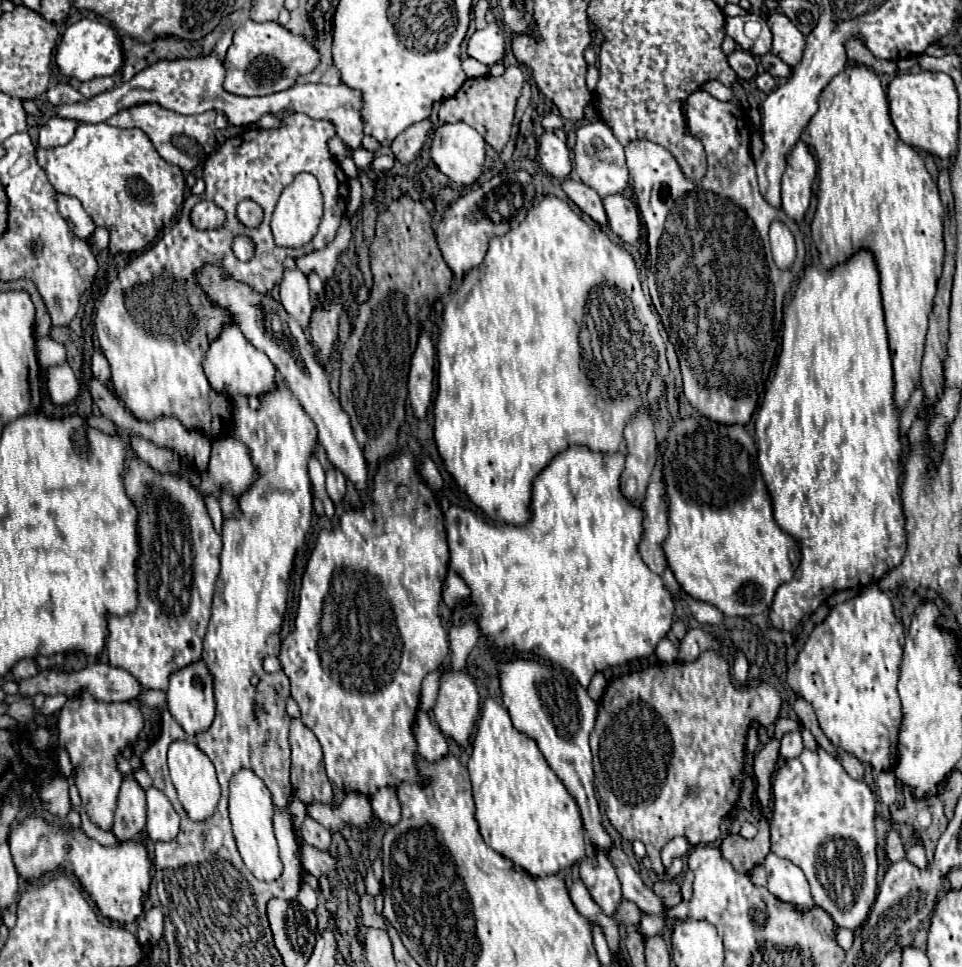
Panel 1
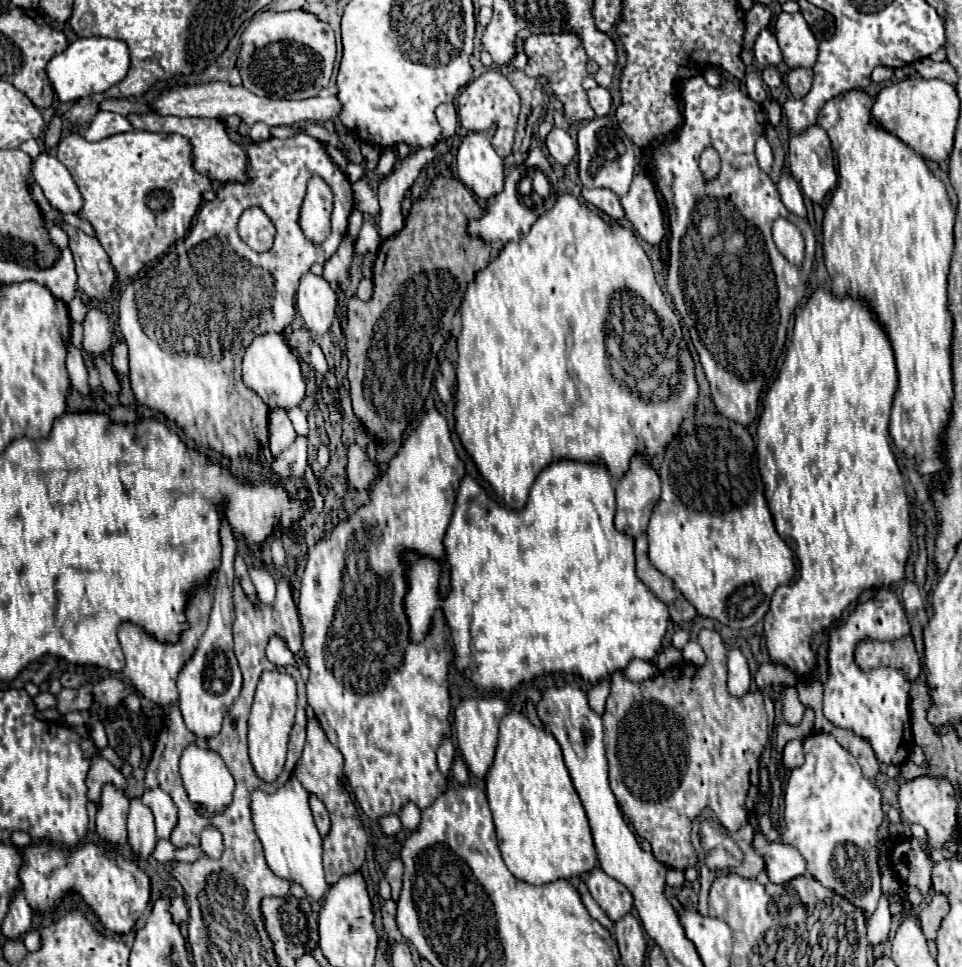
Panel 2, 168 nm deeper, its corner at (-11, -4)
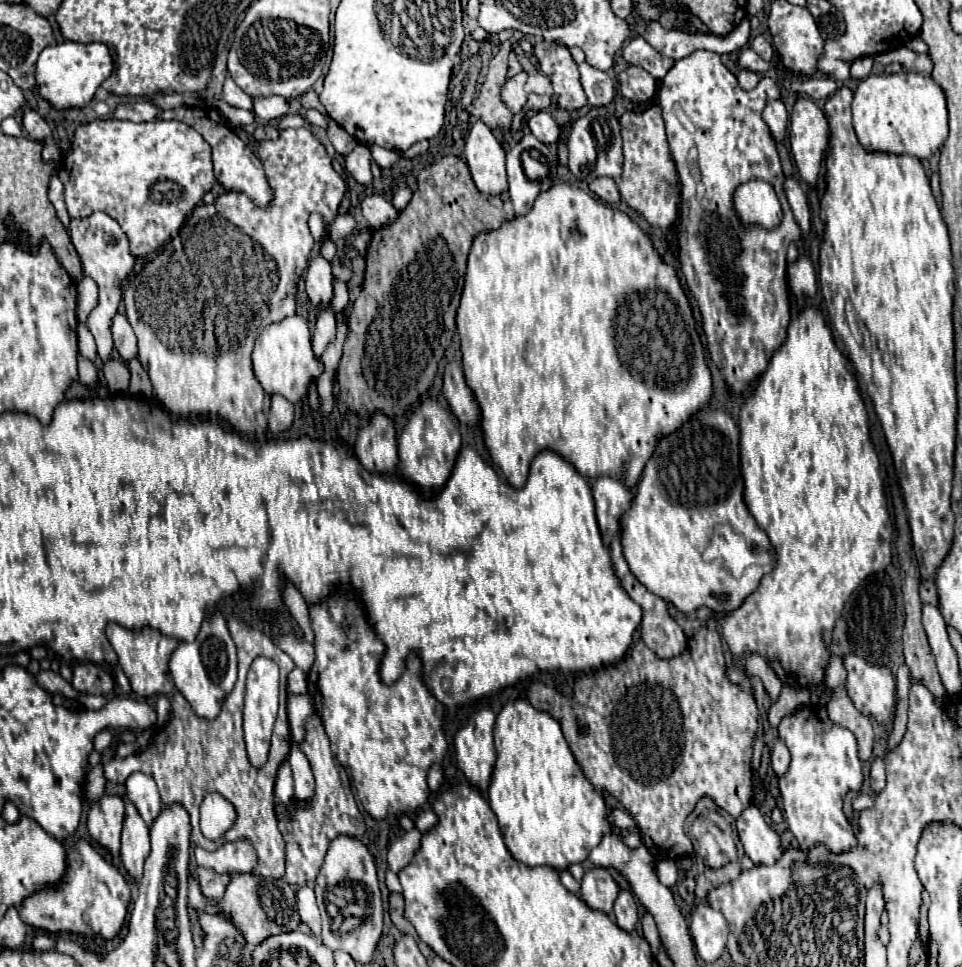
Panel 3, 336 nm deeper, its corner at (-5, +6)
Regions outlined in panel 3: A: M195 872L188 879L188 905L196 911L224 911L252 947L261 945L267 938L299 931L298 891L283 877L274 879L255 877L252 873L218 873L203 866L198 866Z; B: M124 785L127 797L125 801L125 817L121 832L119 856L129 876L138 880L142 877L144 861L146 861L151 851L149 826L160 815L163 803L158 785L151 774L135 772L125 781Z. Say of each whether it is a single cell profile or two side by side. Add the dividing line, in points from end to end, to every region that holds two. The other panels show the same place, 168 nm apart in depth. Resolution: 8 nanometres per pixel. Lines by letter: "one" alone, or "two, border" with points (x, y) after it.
A: two, border (232, 873), (222, 898), (216, 904), (210, 902), (200, 892), (195, 876)
B: two, border (126, 800), (133, 804), (148, 827)

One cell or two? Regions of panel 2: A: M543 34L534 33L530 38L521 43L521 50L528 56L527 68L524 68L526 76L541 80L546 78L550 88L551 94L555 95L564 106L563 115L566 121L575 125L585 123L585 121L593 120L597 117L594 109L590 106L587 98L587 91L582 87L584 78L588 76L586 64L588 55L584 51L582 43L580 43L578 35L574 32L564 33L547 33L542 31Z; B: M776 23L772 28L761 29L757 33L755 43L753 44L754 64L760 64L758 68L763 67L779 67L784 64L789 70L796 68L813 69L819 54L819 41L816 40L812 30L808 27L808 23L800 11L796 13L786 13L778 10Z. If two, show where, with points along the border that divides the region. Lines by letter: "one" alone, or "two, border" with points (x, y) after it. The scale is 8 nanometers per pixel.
A: one
B: two, border (772, 28), (771, 30), (777, 41), (783, 63)

